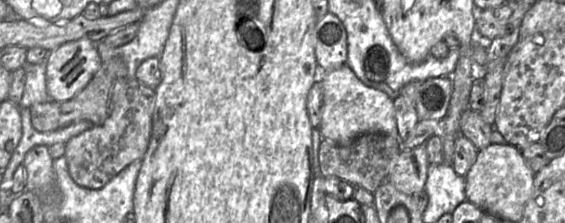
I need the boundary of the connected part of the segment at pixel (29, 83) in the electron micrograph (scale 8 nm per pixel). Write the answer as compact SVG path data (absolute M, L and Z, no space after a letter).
M47 59L37 64L25 62L23 65L22 69L26 74L26 83L19 104L20 108L31 108L35 104L53 101L46 88L47 65Z

